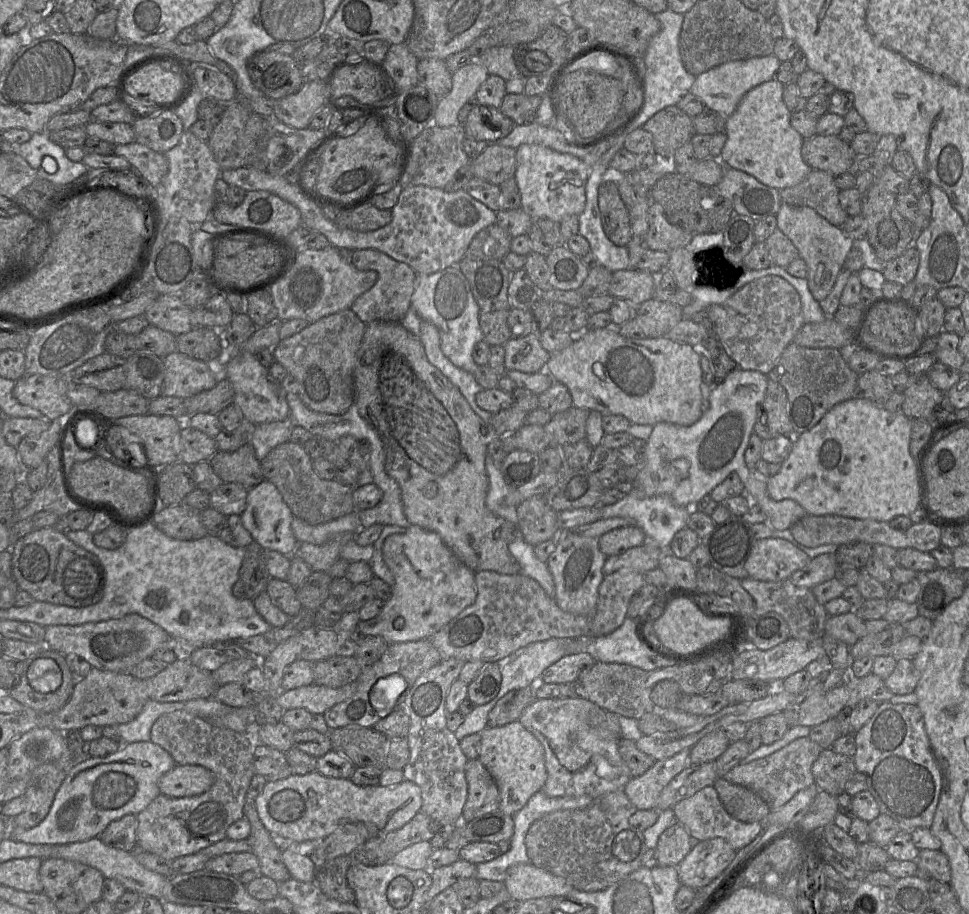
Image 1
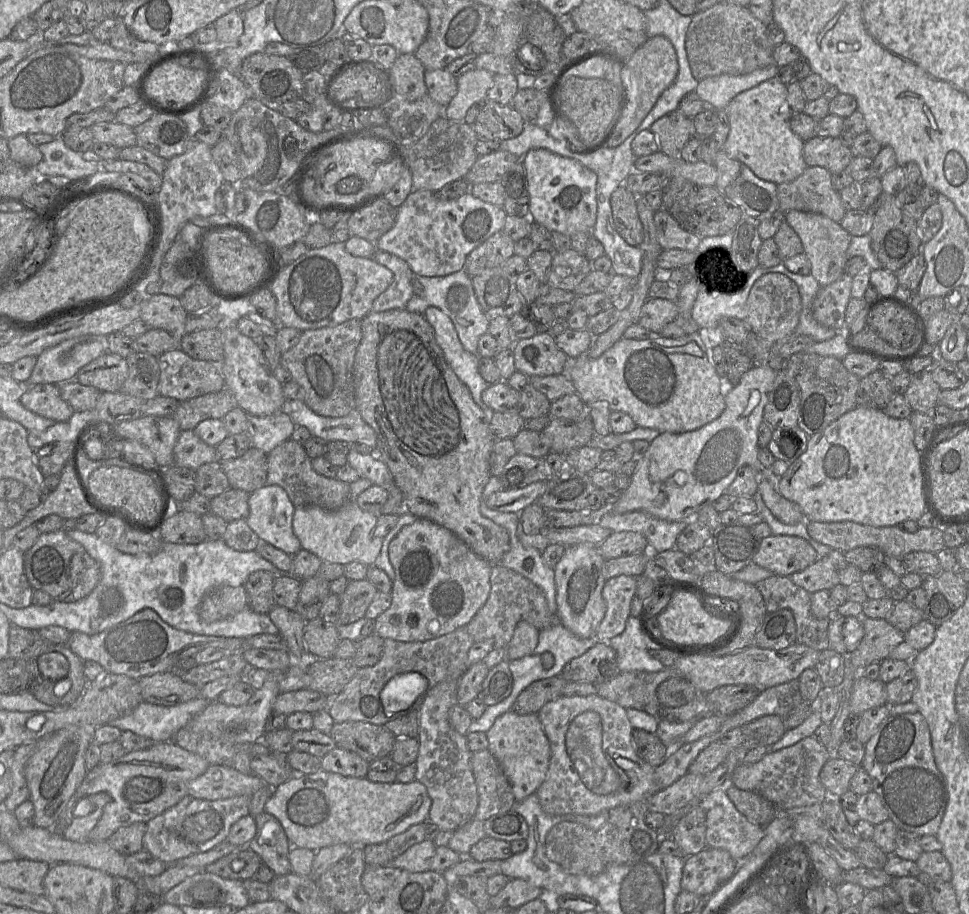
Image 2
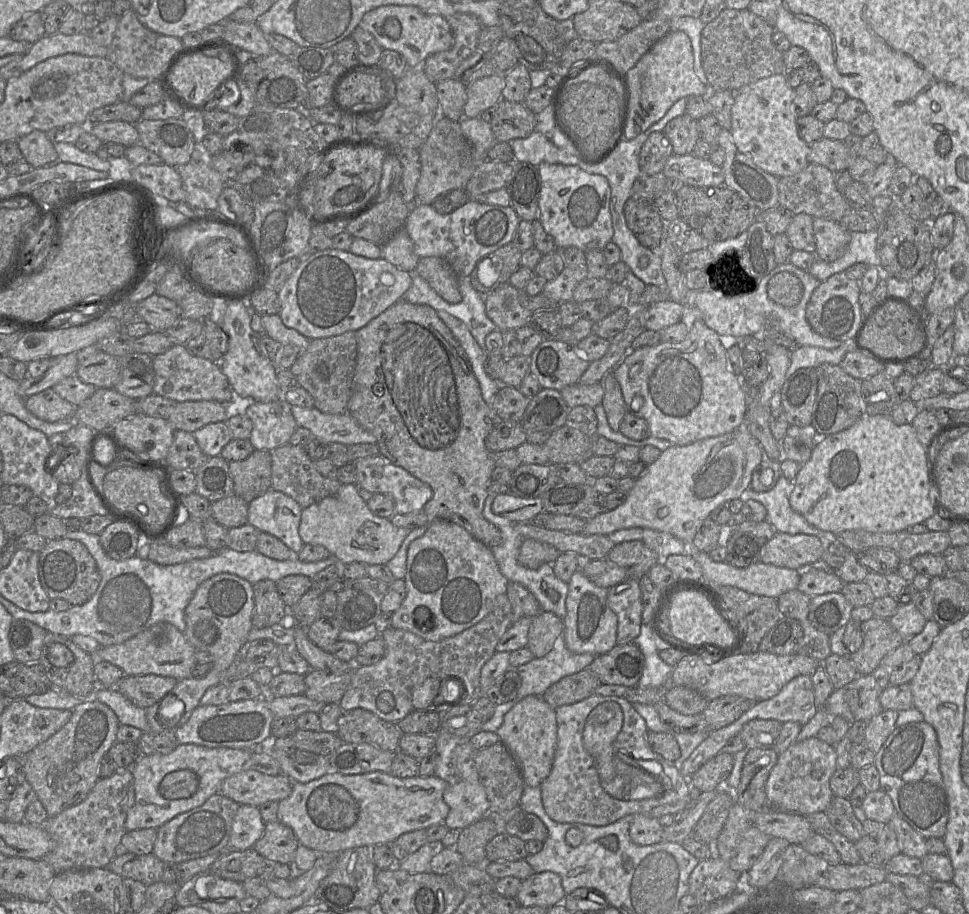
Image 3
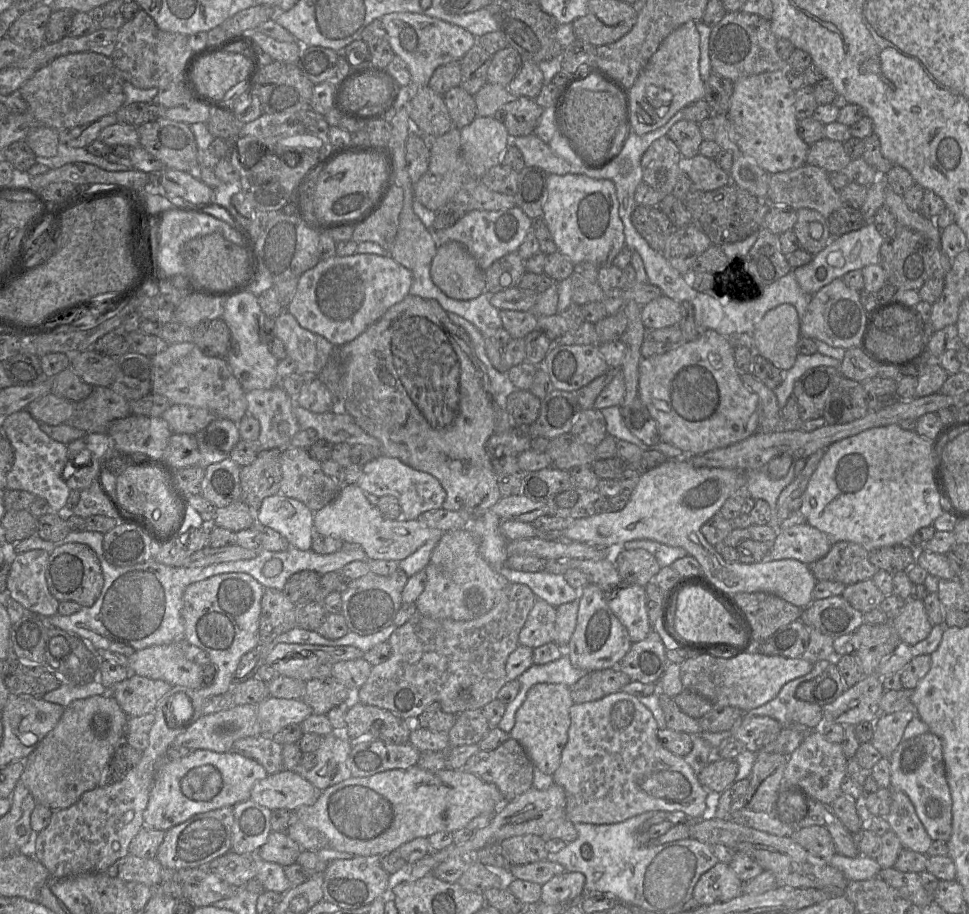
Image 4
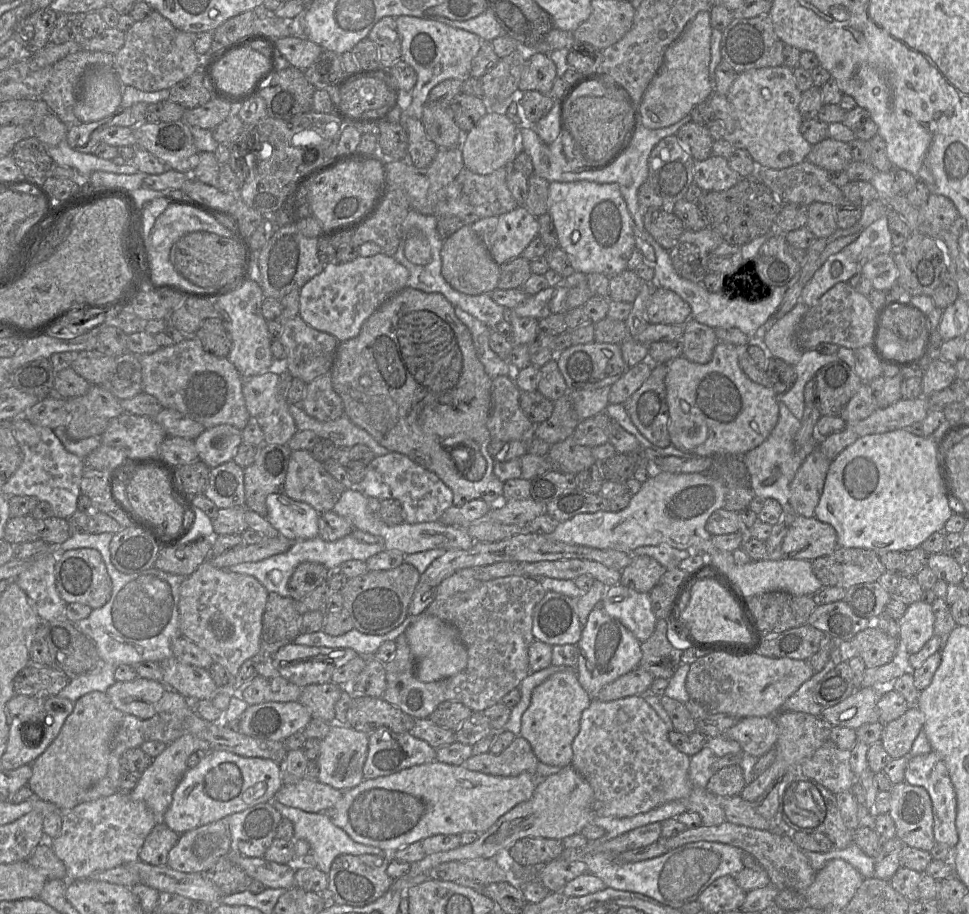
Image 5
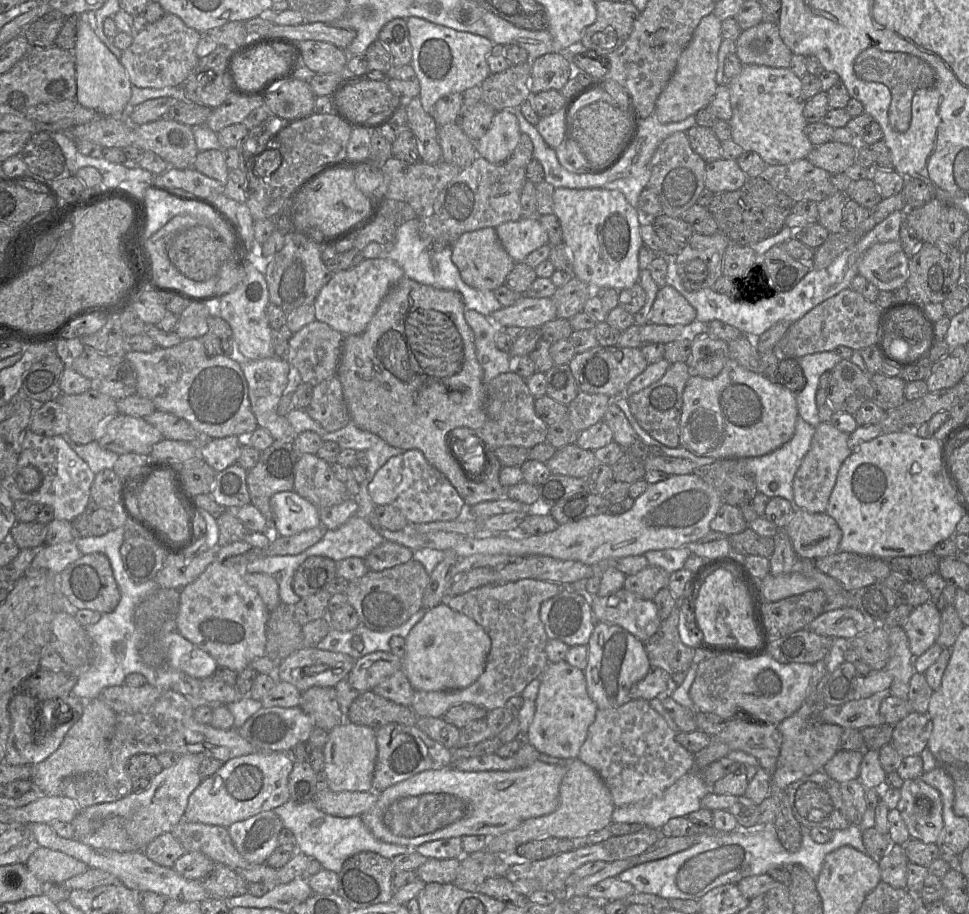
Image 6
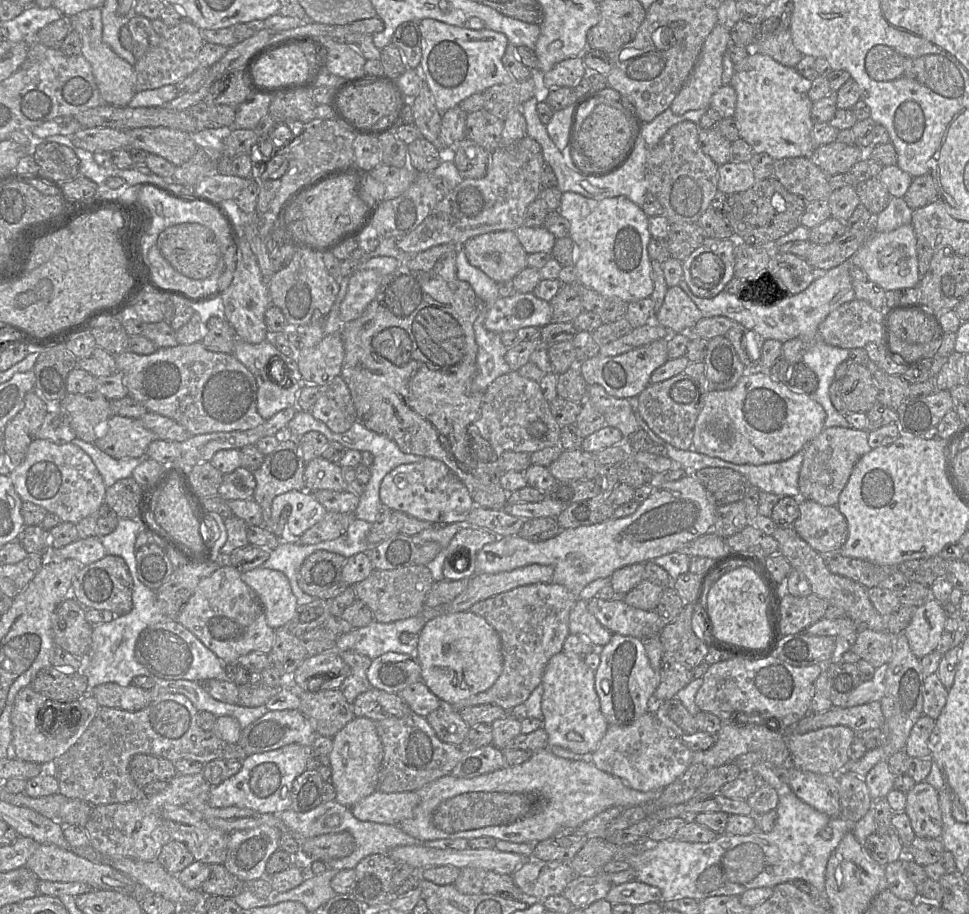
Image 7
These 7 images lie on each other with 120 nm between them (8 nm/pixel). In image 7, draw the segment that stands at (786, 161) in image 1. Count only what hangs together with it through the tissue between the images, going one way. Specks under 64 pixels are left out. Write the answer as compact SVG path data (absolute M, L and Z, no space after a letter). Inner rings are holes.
M756 50L740 65L734 66L730 85L736 92L734 118L739 136L755 153L769 155L773 160L809 157L814 149L811 130L812 101L808 94L811 80L801 76L795 68L784 66Z

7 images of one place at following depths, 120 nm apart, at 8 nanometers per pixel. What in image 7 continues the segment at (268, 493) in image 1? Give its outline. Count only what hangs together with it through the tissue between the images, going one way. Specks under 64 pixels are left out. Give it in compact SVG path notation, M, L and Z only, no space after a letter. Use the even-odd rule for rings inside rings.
M292 490L274 498L272 520L280 528L281 540L298 540L328 512L307 490Z

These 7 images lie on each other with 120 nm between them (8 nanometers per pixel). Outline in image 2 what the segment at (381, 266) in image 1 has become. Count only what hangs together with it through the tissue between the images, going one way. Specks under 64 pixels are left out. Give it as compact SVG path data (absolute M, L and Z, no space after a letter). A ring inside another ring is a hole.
M376 250L372 259L393 273L392 283L376 298L372 312L405 309L414 296L414 273L410 266L401 258L381 250Z

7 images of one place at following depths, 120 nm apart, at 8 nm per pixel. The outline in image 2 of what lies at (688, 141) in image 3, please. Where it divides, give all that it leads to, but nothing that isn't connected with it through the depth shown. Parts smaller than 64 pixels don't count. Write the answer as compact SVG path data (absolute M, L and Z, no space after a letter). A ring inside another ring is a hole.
M676 110L657 119L649 129L656 137L659 151L678 157L685 144L695 136L692 118Z

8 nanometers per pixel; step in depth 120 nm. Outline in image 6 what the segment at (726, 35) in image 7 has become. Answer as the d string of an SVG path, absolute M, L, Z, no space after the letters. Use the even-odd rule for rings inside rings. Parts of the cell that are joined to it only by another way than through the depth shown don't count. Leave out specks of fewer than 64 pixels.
M715 14L703 17L681 53L671 79L656 101L654 115L660 123L680 122L710 105L718 87L716 73L722 39L721 21Z

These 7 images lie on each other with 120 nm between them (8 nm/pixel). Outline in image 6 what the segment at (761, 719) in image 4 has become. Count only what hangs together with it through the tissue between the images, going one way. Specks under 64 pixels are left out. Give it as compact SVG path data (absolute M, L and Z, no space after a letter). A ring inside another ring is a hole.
M747 719L729 720L726 727L718 734L711 736L707 747L694 754L694 771L703 771L711 763L724 758L731 751L743 751L754 756L761 768L772 774L775 770L782 745L782 735L777 725L755 722Z

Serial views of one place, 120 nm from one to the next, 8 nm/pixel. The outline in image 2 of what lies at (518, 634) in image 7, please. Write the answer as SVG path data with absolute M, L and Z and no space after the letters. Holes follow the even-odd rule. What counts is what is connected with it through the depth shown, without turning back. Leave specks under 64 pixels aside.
M465 626L427 641L405 642L386 638L384 652L378 663L357 670L344 689L331 699L328 706L329 714L335 723L361 721L385 725L397 718L395 715L386 715L380 697L381 691L393 677L417 672L428 680L429 688L447 680L448 677L462 677L469 668L468 652L474 643Z

